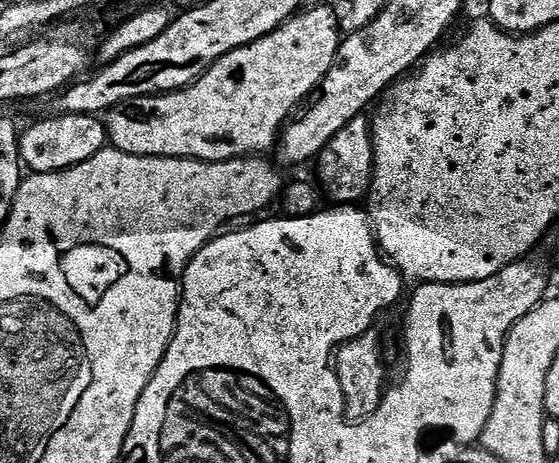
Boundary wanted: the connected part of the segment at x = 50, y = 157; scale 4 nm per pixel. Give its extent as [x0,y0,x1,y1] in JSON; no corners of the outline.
[19,115,108,175]

